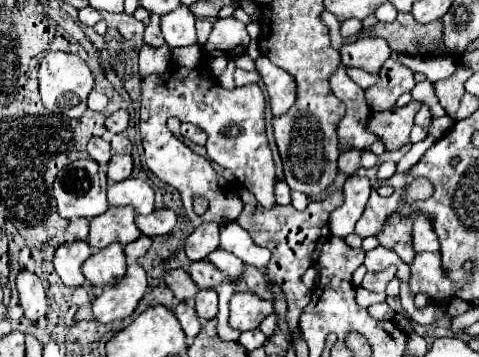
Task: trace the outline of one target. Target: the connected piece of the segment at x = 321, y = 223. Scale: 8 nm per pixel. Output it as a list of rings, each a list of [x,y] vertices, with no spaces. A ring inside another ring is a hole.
[[[240,188],[238,190],[242,202],[244,202],[244,210],[242,214],[236,218],[238,226],[244,226],[244,230],[248,230],[252,234],[252,240],[258,246],[264,246],[268,250],[272,250],[272,262],[268,262],[268,272],[266,270],[256,270],[254,266],[244,264],[244,272],[240,278],[232,278],[232,282],[238,286],[246,284],[246,290],[252,294],[258,294],[264,300],[272,300],[272,294],[268,294],[268,280],[276,282],[276,286],[280,286],[280,290],[284,290],[284,298],[288,304],[288,326],[290,326],[290,334],[296,332],[298,328],[298,318],[302,314],[302,310],[306,308],[306,304],[310,302],[310,290],[304,286],[302,282],[302,274],[316,264],[318,256],[320,256],[320,248],[328,238],[330,238],[330,224],[328,218],[332,214],[332,210],[340,208],[344,202],[344,194],[342,190],[334,190],[330,192],[326,198],[322,200],[310,200],[306,210],[296,210],[292,204],[288,206],[274,206],[274,208],[264,208],[256,202],[256,198]]]

